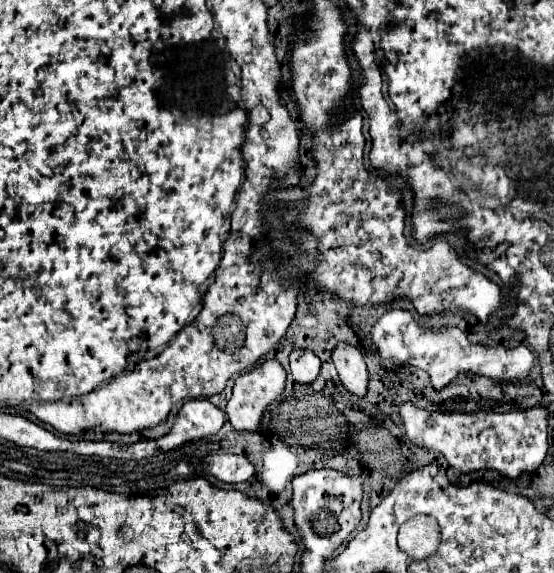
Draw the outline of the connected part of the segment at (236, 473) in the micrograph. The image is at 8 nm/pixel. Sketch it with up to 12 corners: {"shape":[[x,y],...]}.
{"shape":[[216,454],[202,460],[226,484],[246,482],[254,466],[246,456]]}

